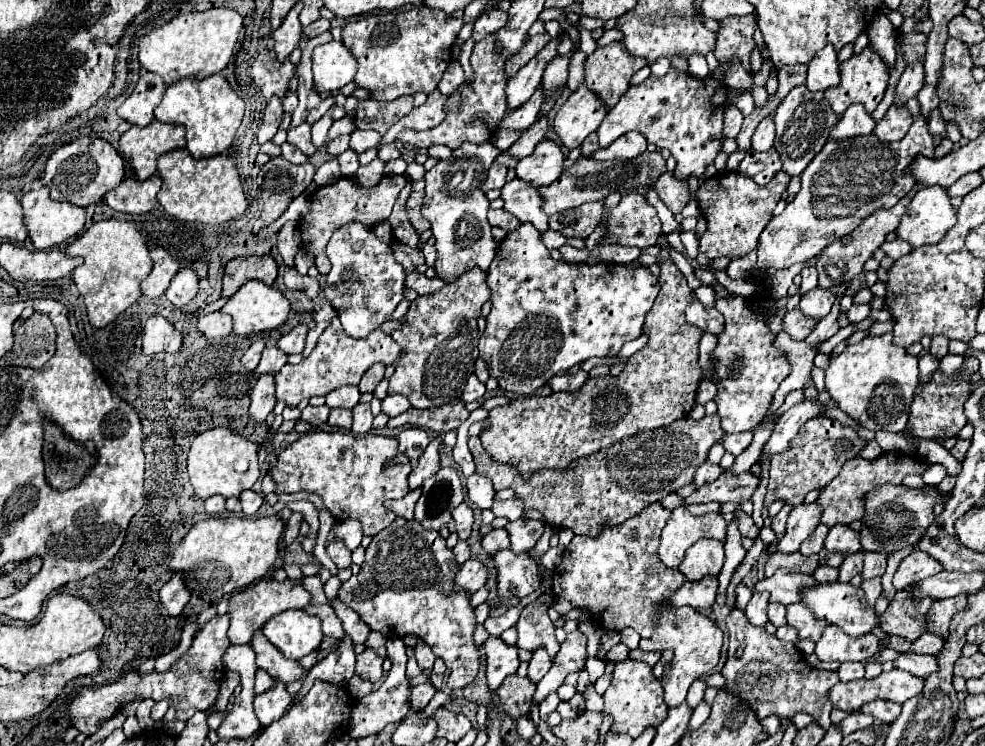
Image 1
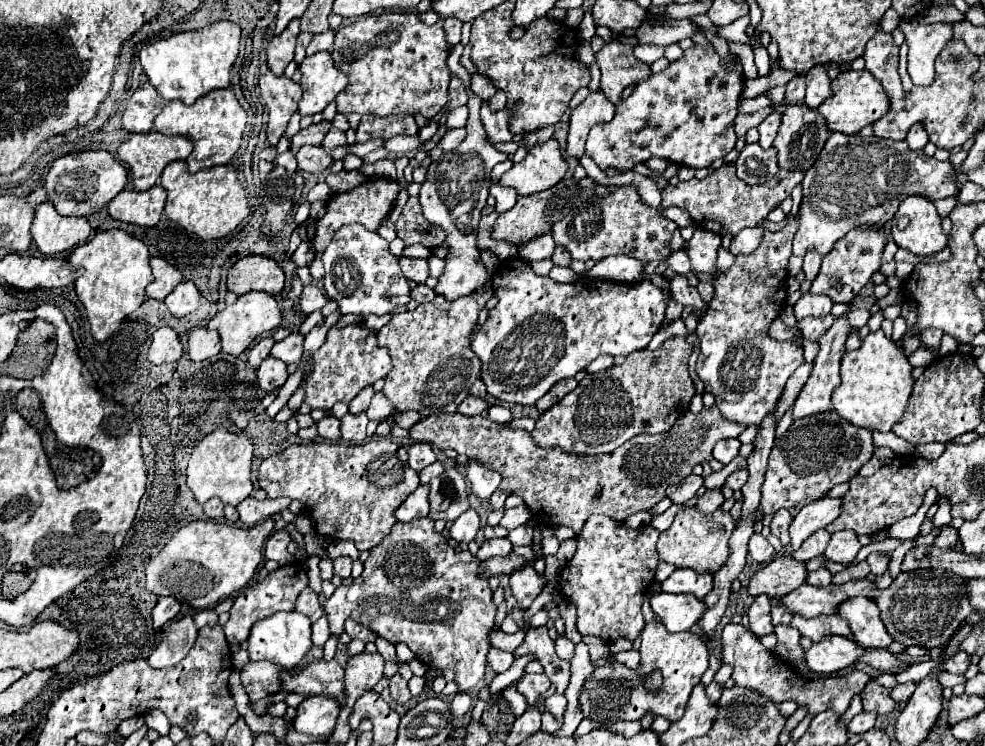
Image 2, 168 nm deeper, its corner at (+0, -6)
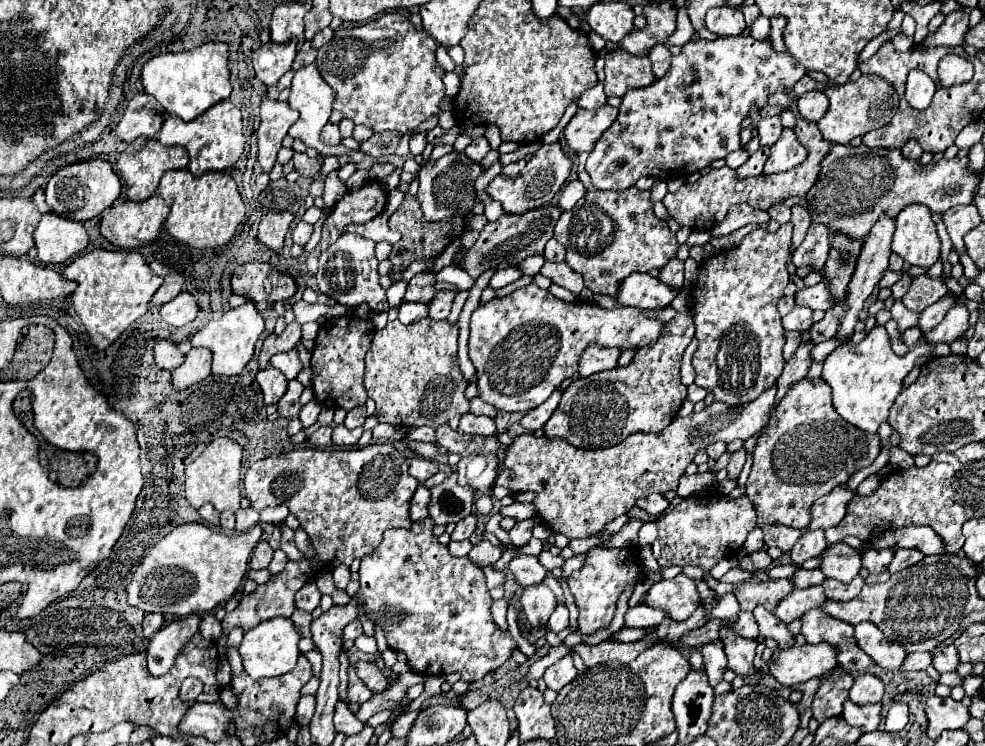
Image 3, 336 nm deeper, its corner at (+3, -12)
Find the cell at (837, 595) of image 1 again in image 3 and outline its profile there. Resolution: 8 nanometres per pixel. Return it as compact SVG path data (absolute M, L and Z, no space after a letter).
M862 621L854 627L854 637L860 649L874 659L876 665L884 669L898 669L906 657L906 651L900 643L890 641L874 623Z

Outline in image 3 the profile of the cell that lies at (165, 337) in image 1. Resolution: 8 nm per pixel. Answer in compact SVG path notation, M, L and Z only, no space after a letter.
M160 339L154 345L154 361L160 369L174 371L176 367L180 367L184 363L184 355L182 355L182 351L178 349L178 345L174 341Z

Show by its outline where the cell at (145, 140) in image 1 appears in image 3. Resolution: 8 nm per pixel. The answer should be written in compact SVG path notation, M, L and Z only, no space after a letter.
M138 137L118 155L116 163L118 163L118 173L120 173L122 181L126 183L128 199L130 201L144 201L150 195L154 195L164 171L184 169L188 165L188 155L186 155L186 149L182 149L182 147L166 147L166 145L158 143L158 139Z

